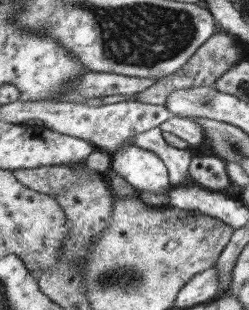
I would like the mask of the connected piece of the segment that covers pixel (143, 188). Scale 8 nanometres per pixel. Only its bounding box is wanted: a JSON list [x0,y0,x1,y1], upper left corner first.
[110,143,171,194]

